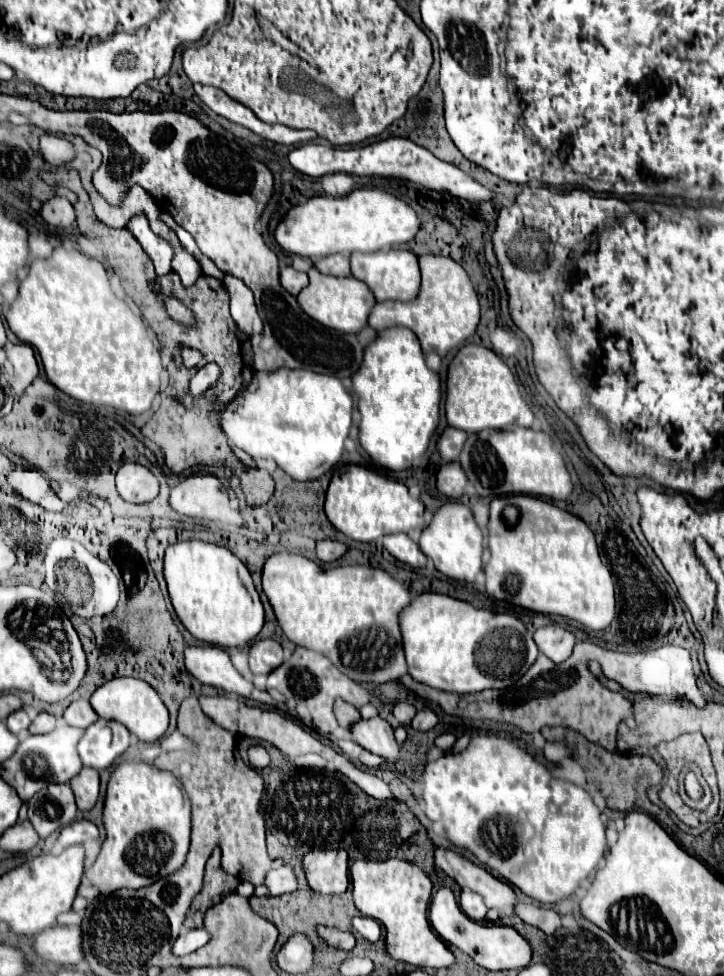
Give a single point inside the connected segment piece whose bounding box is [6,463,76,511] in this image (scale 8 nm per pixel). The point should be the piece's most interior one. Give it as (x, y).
(30, 484)

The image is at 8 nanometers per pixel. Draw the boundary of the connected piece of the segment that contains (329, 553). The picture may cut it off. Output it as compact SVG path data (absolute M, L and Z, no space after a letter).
M324 539L324 541L318 541L316 543L316 555L320 561L324 563L330 563L330 561L336 561L344 555L346 547L338 541L330 541L330 539Z

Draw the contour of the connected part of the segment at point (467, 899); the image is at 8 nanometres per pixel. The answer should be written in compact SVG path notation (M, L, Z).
M468 889L462 891L460 907L474 921L484 921L484 917L486 917L486 905L484 905L482 897L478 893L474 893L474 891L468 891Z

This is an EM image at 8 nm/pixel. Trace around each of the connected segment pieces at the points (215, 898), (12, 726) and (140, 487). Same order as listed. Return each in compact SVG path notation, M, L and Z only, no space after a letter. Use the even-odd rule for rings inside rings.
M218 847L214 849L214 853L210 855L208 861L210 863L206 867L206 887L192 903L192 909L186 919L186 927L202 927L202 921L204 921L208 907L216 905L220 899L224 899L230 891L234 891L238 887L238 879L230 877L222 871Z
M18 709L6 719L6 725L14 735L24 735L28 731L28 727L30 727L30 717L28 717L28 713L24 709Z
M124 463L116 475L116 487L128 503L148 503L158 495L158 479L140 463Z

